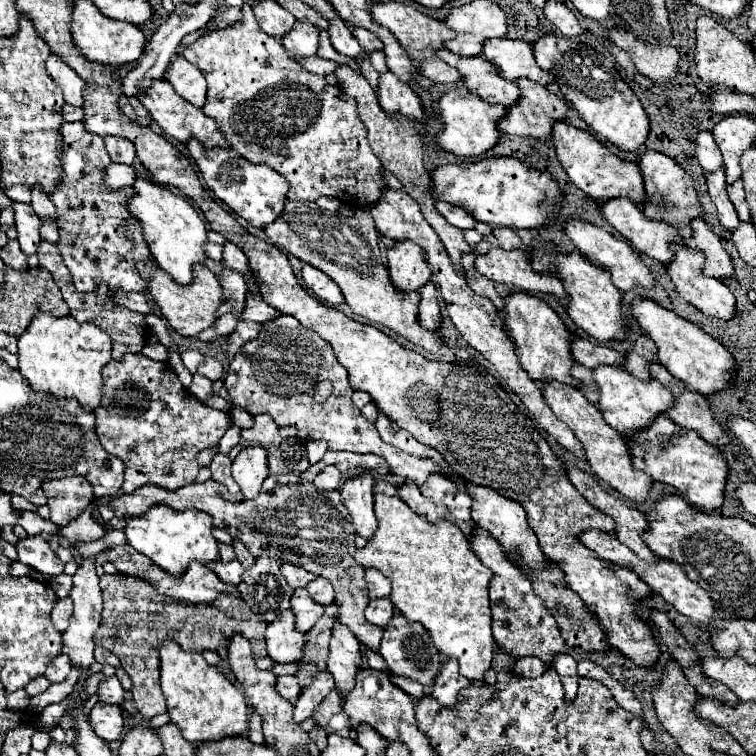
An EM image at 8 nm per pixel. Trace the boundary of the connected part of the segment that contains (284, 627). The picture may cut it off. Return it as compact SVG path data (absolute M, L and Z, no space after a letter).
M291 609L279 613L265 631L267 653L275 663L297 663L303 657L305 635L295 629L295 615Z

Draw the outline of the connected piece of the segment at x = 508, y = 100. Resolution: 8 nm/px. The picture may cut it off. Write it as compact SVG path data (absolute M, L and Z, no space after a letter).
M447 49L437 51L439 59L443 59L447 65L459 69L463 75L463 83L467 89L477 91L477 95L487 103L499 103L505 107L511 107L519 101L519 87L513 81L503 79L491 63L487 63L485 57L461 57Z

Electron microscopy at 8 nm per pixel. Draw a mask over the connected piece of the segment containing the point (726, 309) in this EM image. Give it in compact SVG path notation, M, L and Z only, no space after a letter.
M673 245L671 247L675 251L673 261L667 265L669 275L679 291L679 295L691 303L693 307L697 307L701 313L705 313L707 317L715 317L715 319L731 319L735 315L735 297L733 293L719 281L713 277L705 277L703 275L703 263L705 263L705 255L699 249L691 249L687 245Z

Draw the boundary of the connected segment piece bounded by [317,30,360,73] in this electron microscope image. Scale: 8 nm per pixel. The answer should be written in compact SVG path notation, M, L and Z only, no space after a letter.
M321 30L319 35L317 56L323 59L336 61L339 64L348 65L353 70L360 73L360 68L353 59L345 55L341 55L340 53L337 53L337 51L335 51L335 49L331 45L329 34L325 30Z

